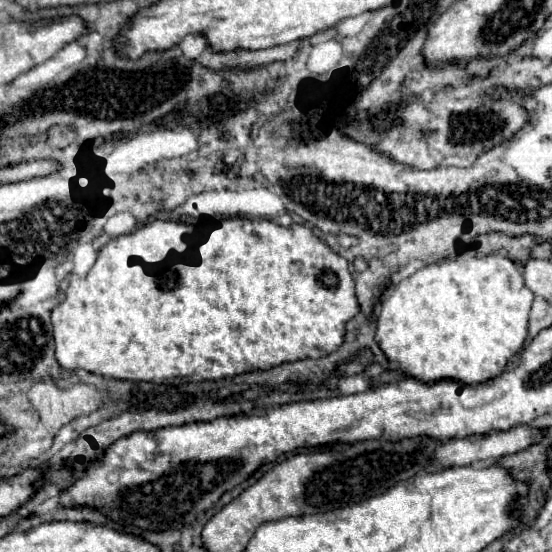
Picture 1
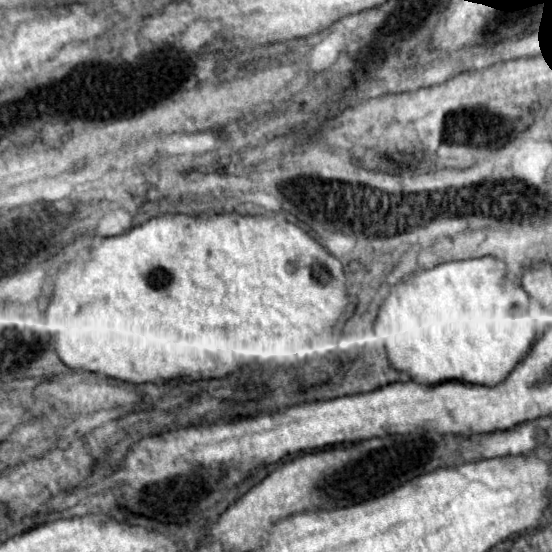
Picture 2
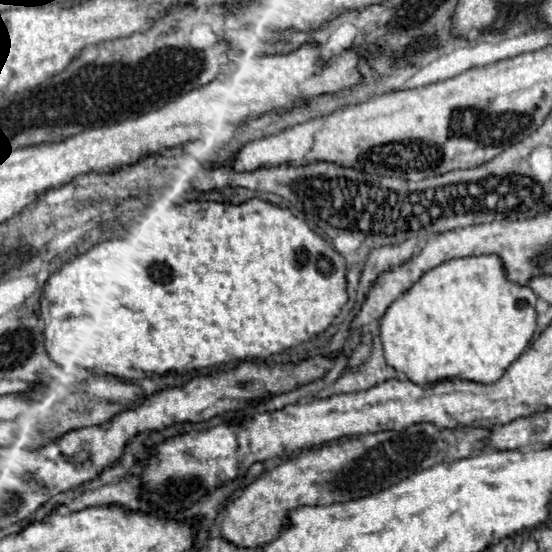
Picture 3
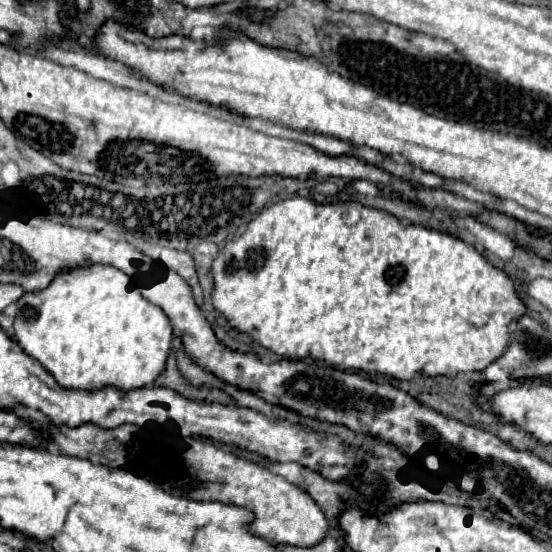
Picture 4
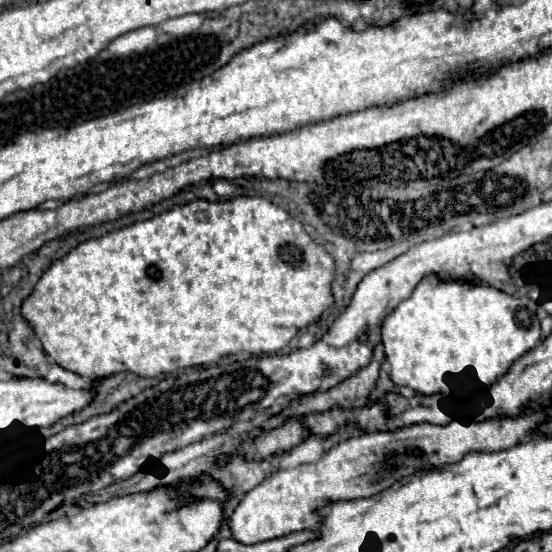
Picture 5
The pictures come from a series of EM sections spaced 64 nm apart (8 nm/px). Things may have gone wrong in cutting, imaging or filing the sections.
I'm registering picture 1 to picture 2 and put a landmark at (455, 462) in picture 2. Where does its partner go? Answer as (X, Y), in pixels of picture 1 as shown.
(450, 462)

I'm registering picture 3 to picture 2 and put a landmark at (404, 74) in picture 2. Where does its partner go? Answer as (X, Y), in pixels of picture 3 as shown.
(411, 71)

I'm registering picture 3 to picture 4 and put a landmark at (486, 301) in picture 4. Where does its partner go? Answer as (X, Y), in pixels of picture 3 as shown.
(63, 304)

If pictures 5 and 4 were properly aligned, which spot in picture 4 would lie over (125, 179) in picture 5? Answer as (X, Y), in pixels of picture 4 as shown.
(426, 179)

